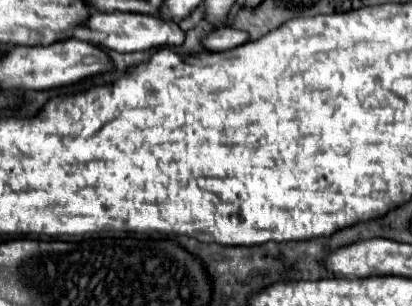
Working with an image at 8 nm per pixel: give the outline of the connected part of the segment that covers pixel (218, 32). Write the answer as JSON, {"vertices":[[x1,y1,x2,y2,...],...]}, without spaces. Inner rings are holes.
{"vertices":[[220,27,210,31,204,39,202,39,202,47,208,51,226,51,226,49,234,49,242,43,248,41,248,35,244,31,238,29,230,29,230,27]]}

